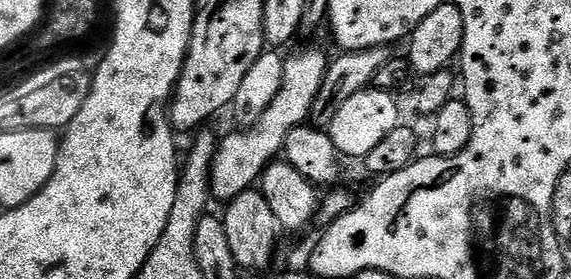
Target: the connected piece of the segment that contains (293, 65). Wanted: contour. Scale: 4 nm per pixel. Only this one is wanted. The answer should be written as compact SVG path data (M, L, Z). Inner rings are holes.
M302 47L285 56L286 72L282 78L280 93L258 122L242 129L239 135L222 135L214 160L210 166L208 191L211 196L231 201L251 190L261 180L262 172L279 158L286 138L293 136L298 128L311 118L313 103L320 93L325 79L328 58L318 47Z

